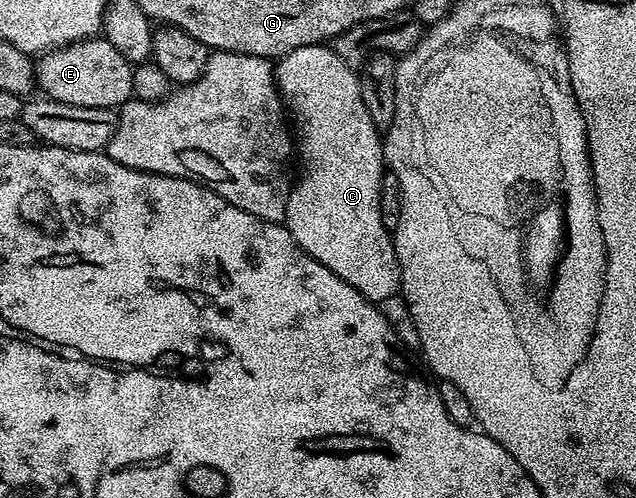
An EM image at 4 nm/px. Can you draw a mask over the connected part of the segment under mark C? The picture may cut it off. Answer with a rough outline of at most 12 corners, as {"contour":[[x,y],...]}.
{"contour":[[321,44],[274,73],[298,135],[283,225],[377,304],[400,289],[382,134]]}

